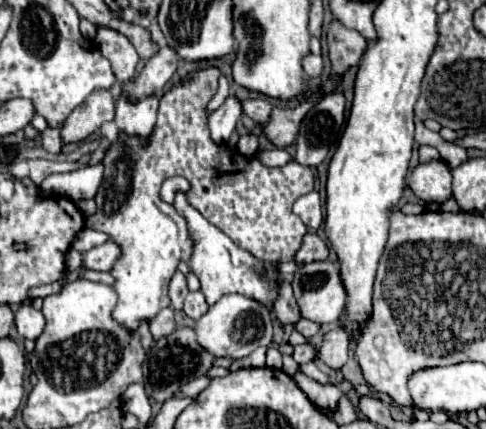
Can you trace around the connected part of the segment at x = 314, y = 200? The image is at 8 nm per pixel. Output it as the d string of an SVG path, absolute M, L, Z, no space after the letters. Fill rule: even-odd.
M312 190L310 194L304 194L302 198L298 198L294 202L294 214L298 214L302 218L302 222L310 228L310 230L318 230L322 224L322 202L320 202L320 194L316 190Z

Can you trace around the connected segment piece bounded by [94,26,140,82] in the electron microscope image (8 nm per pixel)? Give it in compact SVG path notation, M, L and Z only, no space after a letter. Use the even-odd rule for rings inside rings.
M96 26L98 34L94 38L94 44L98 50L110 60L114 76L122 82L128 80L128 66L138 66L140 58L134 46L130 46L130 38L124 34L118 34L118 30L106 30L106 26Z

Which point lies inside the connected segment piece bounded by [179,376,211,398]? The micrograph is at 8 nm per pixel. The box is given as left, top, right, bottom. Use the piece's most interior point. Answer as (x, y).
(192, 388)

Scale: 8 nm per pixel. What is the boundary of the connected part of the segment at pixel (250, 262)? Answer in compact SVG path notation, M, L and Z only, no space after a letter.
M176 194L174 206L186 218L190 234L196 240L194 250L192 250L192 258L190 258L190 268L202 284L202 292L206 296L206 302L218 302L226 294L242 294L246 298L254 298L256 302L266 302L266 306L270 306L270 310L272 310L274 302L278 300L280 284L282 284L278 266L272 262L264 262L264 260L260 262L250 252L238 248L224 232L220 232L216 226L206 222L200 216L200 212L194 210L186 202L184 194Z

